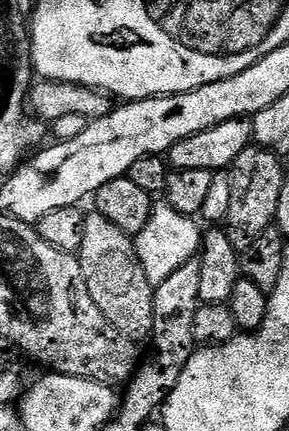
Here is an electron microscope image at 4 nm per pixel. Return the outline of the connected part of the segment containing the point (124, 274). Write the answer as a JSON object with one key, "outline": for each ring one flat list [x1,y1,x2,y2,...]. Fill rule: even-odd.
{"outline":[[96,214,85,221,83,246,79,253,83,278,95,306,103,310,103,318,119,330,119,334,134,342,148,341,153,331,153,289,137,256,134,237,128,236,119,226,107,222,107,218]]}

